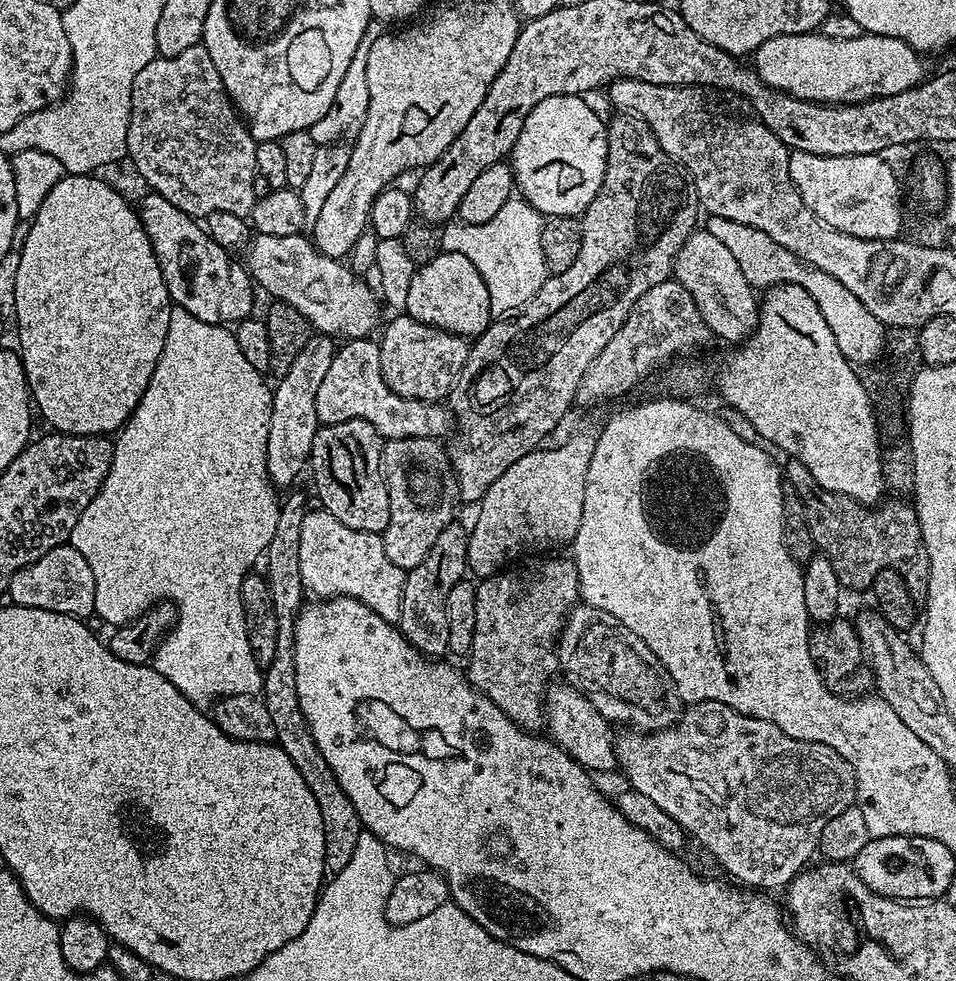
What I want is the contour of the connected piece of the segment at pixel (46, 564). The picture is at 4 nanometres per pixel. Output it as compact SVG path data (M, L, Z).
M71 543L59 544L50 554L42 554L38 562L22 566L14 575L8 577L7 599L18 606L50 610L77 618L91 617L95 610L94 573L86 558L78 554Z

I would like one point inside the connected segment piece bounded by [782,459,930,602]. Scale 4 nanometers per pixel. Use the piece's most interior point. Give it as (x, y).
(853, 537)

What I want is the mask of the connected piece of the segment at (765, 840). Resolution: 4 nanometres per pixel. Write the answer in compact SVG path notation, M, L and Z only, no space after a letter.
M707 700L701 704L685 707L680 719L671 728L664 728L661 732L641 734L632 730L627 734L629 736L617 735L615 737L616 762L619 771L621 773L624 771L625 778L632 783L629 784L631 791L646 794L646 798L651 798L655 804L662 806L662 810L666 810L666 814L670 814L670 818L674 818L674 822L678 822L691 839L693 836L733 876L729 876L733 881L752 890L783 889L787 886L798 873L804 871L806 865L811 861L808 859L812 855L814 857L817 855L822 826L826 826L826 822L830 822L830 818L842 814L842 810L853 807L856 803L856 775L850 762L846 762L846 758L842 758L842 754L838 754L838 750L830 750L830 746L826 746L822 742L806 742L798 738L790 738L790 734L778 730L778 726L742 714L722 702Z

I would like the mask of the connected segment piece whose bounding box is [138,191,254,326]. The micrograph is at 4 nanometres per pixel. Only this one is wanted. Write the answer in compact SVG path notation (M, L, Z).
M153 191L147 195L144 205L139 205L138 215L160 263L162 278L173 305L184 308L194 314L194 318L202 318L202 322L211 324L235 326L251 317L254 312L254 281L248 275L247 267L241 261L239 264L232 260L233 253L214 242L214 238L201 225L199 228L196 225L199 223L193 217L178 210L174 202L166 202L166 198Z

